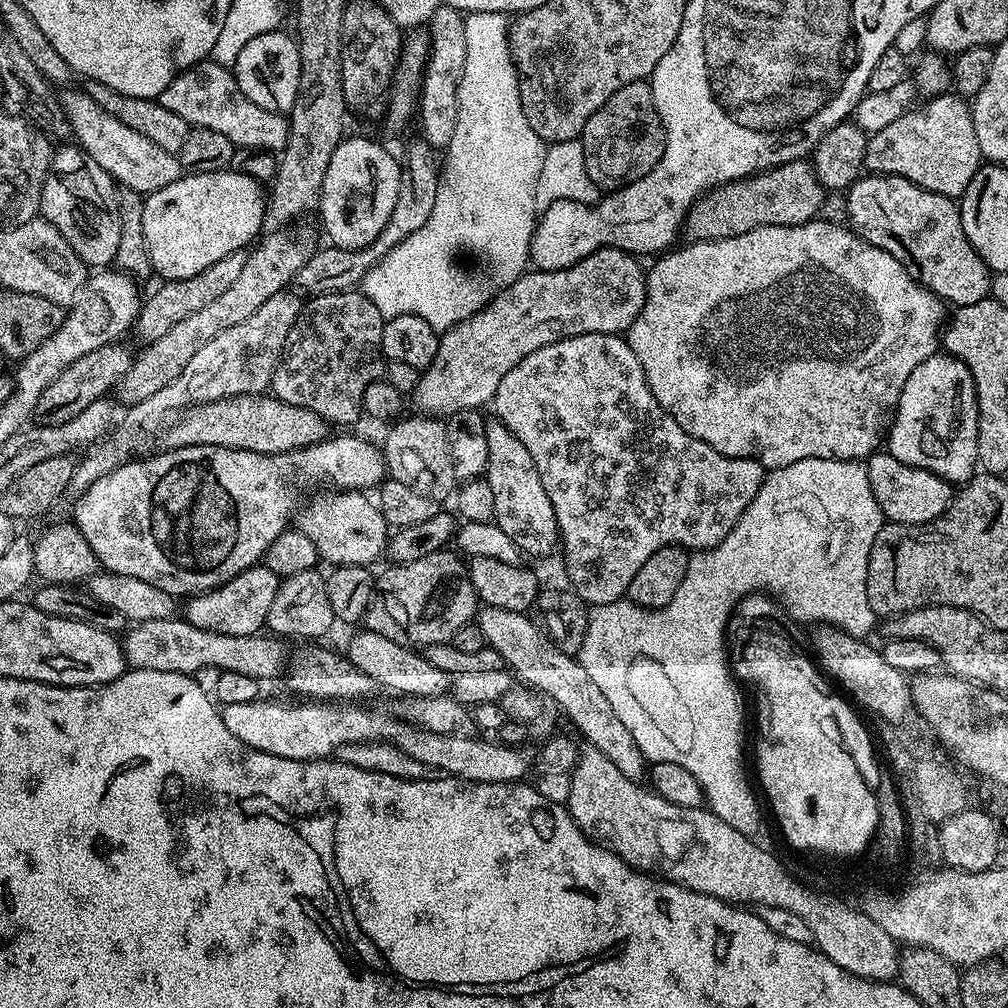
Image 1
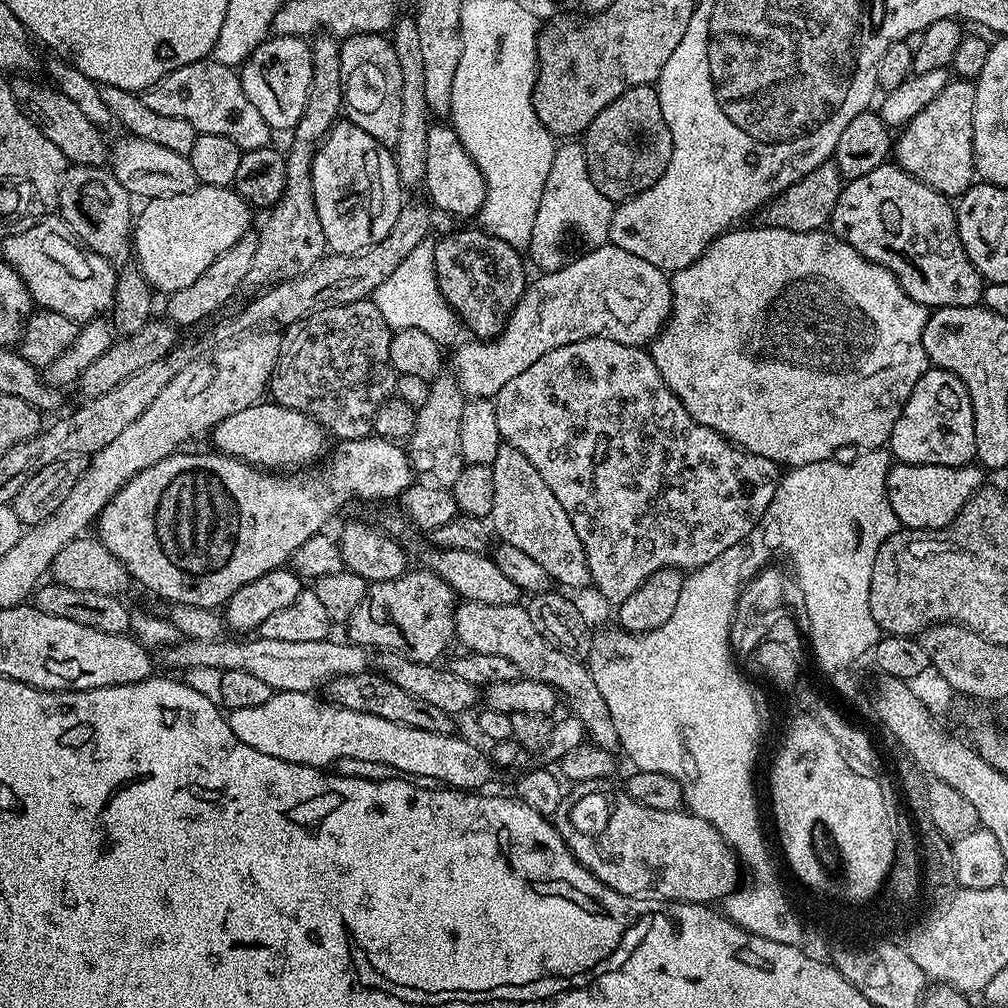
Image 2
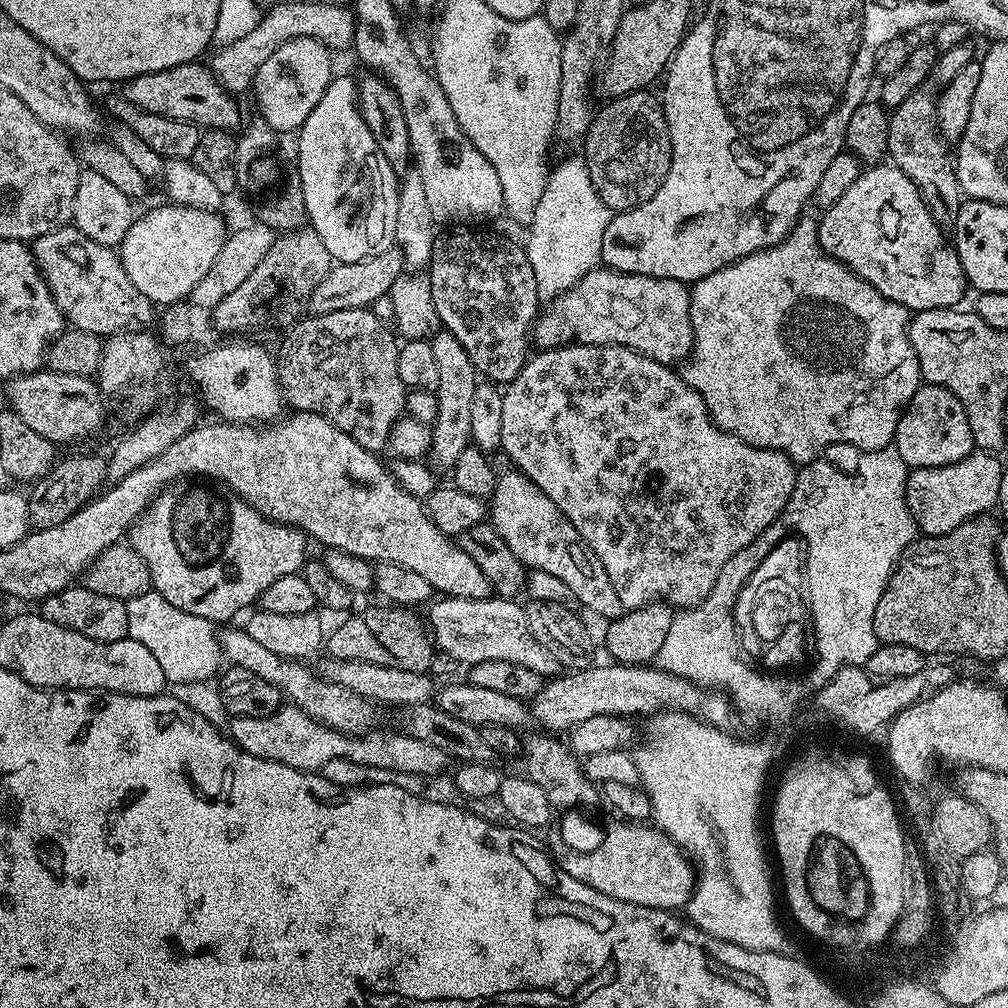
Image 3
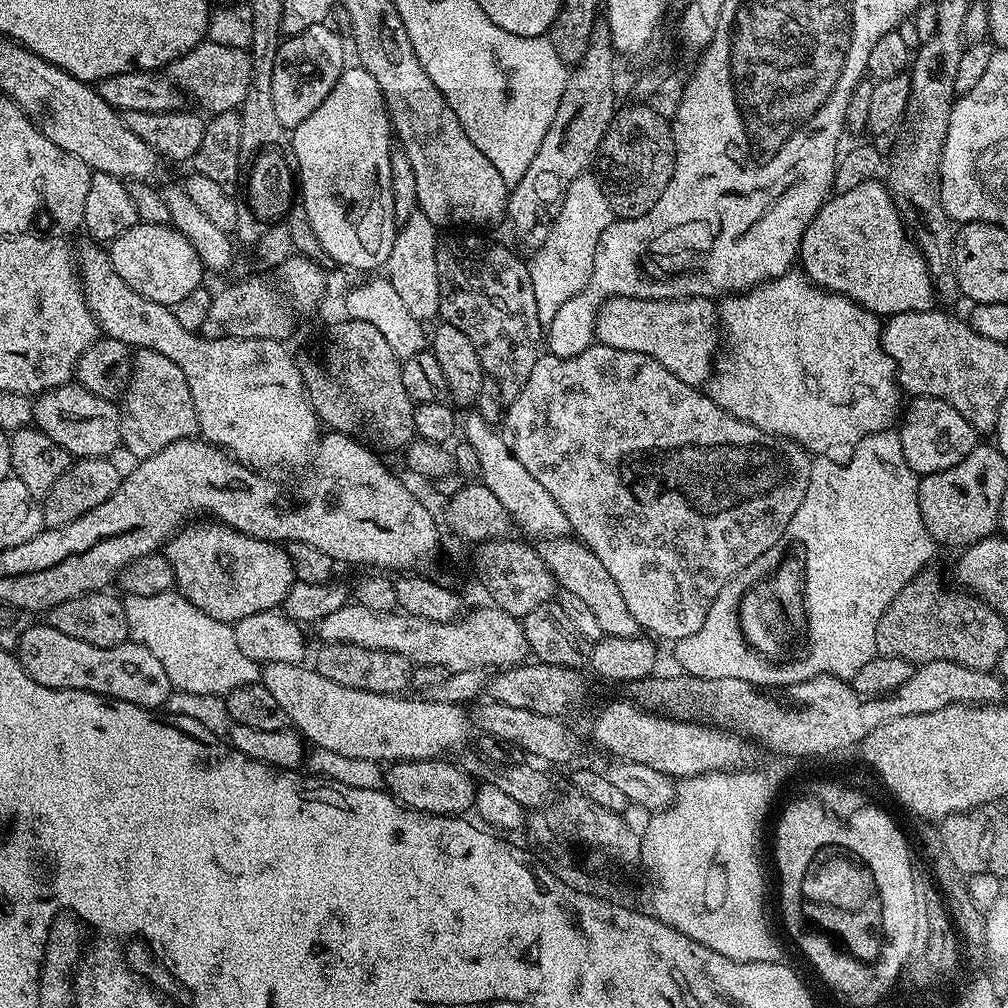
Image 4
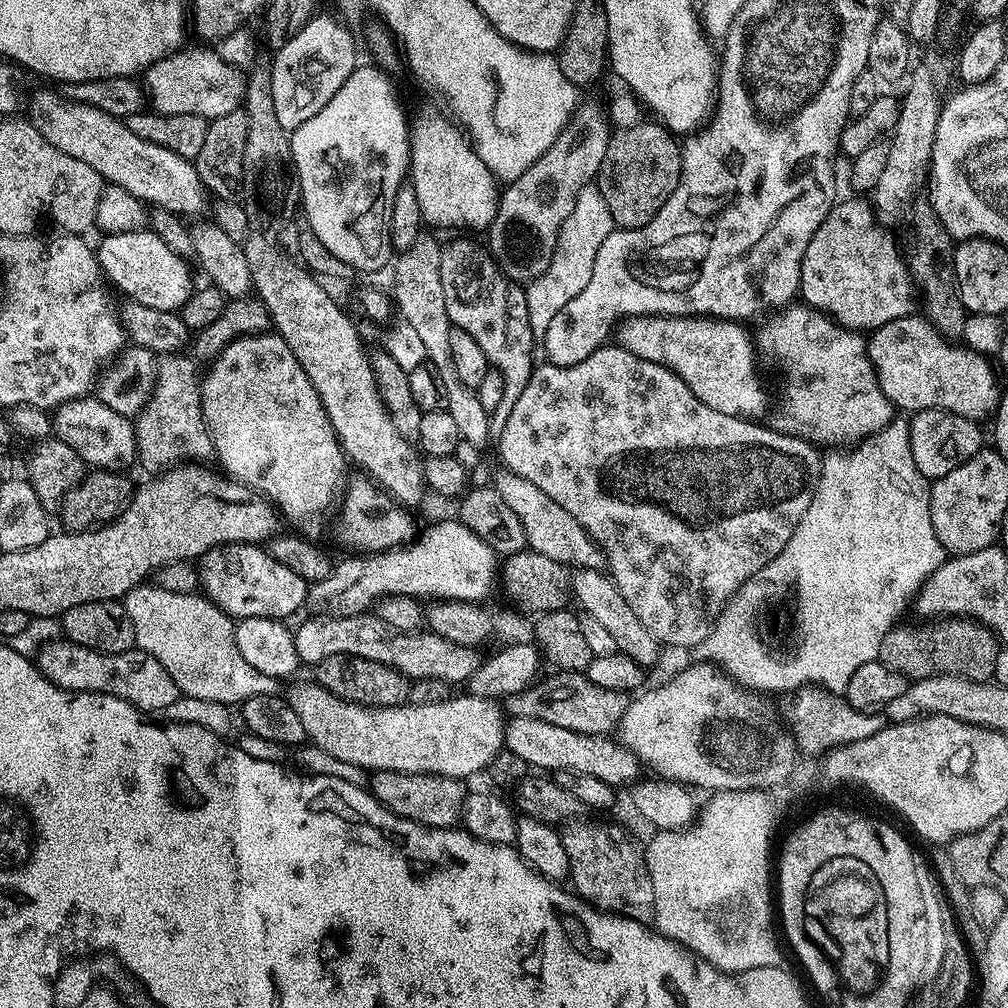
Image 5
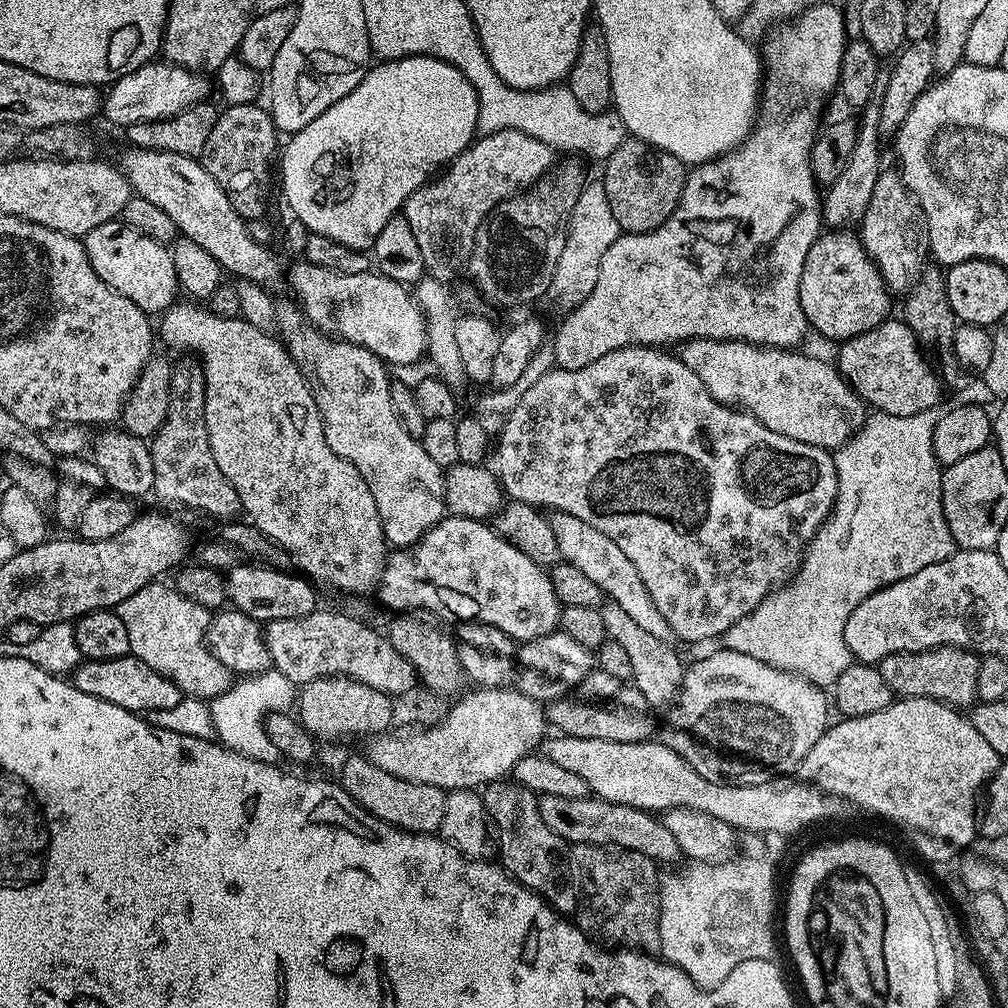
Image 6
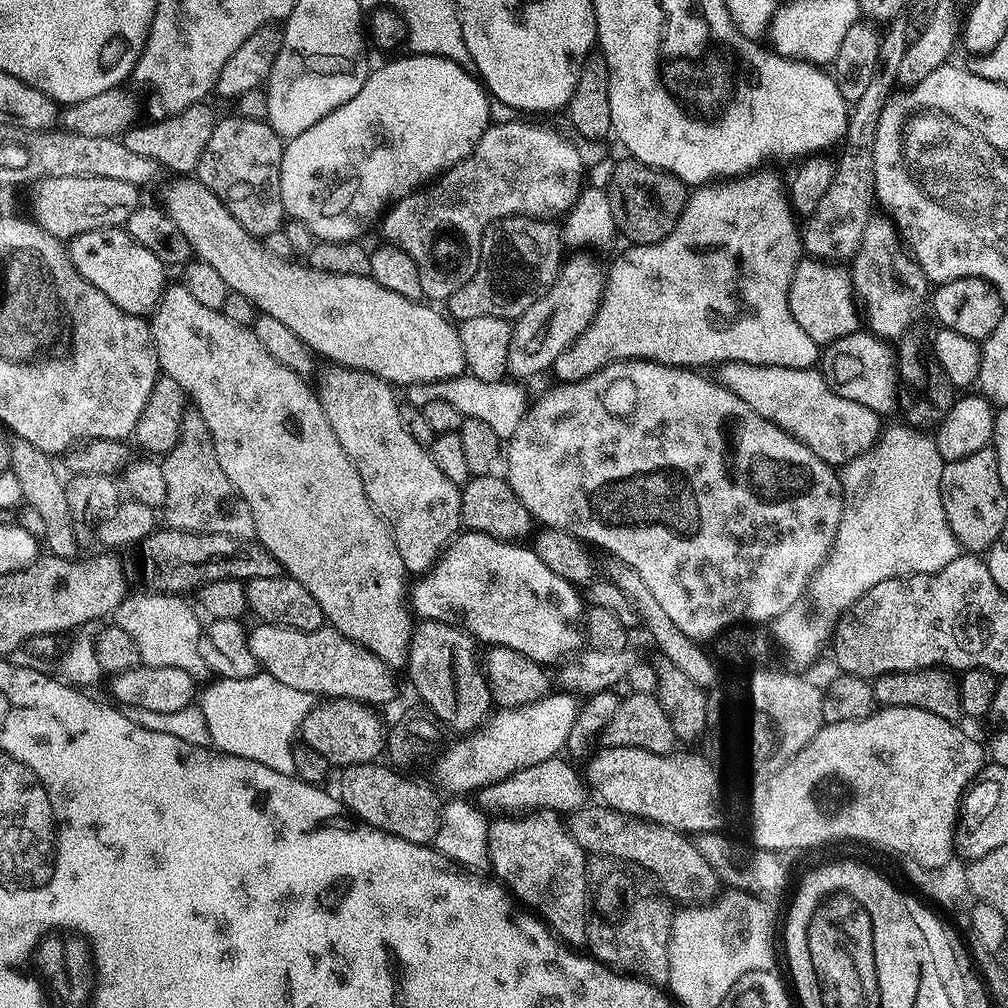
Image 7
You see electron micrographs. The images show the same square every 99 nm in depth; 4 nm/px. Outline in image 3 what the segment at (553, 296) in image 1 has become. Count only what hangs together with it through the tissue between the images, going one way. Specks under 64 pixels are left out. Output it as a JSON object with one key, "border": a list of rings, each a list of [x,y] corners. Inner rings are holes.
{"border":[[[597,266],[591,268],[585,276],[574,286],[570,286],[570,290],[566,290],[562,295],[557,296],[537,315],[534,325],[534,340],[540,343],[541,349],[558,348],[561,345],[571,344],[620,344],[624,348],[633,348],[634,351],[640,352],[643,356],[654,358],[660,364],[669,366],[679,365],[681,362],[689,359],[692,350],[692,323],[690,322],[690,298],[692,293],[689,285],[683,284],[681,280],[671,280],[670,278],[654,278],[653,276],[643,276],[642,274],[630,274],[623,270],[615,272],[612,268],[604,268],[605,266]]]}

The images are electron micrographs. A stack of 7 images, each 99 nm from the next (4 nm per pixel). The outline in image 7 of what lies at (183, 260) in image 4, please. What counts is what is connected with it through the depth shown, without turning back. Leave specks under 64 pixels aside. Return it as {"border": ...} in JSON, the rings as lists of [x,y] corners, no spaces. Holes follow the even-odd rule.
{"border":[[[123,227],[99,228],[73,236],[70,255],[78,274],[102,290],[110,302],[135,316],[147,317],[155,312],[166,287],[166,266],[153,252],[146,250],[146,246],[134,242],[132,235]]]}

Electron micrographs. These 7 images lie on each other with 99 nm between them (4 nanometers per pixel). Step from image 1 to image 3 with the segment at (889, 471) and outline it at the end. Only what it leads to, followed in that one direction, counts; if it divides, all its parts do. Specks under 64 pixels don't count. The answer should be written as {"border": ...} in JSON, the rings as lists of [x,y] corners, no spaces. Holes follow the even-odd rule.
{"border":[[[974,450],[957,464],[911,469],[904,483],[904,493],[906,506],[917,529],[924,536],[941,536],[950,534],[950,530],[973,520],[975,516],[991,513],[999,505],[998,490],[1006,470],[1005,465],[1000,465],[1000,458],[995,452]]]}

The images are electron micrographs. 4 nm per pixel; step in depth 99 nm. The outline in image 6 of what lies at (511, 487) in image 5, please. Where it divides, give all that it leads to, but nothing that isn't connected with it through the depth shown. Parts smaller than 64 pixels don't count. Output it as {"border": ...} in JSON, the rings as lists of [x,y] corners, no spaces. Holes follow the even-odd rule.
{"border":[[[553,511],[550,519],[554,538],[558,538],[558,548],[563,563],[578,566],[578,570],[582,570],[582,574],[586,574],[586,578],[590,578],[590,582],[594,582],[611,603],[622,606],[622,610],[626,610],[626,614],[630,614],[630,618],[634,618],[638,626],[654,634],[654,638],[667,641],[673,639],[670,622],[666,622],[658,606],[654,606],[654,598],[650,598],[646,582],[642,582],[638,570],[634,570],[634,562],[626,558],[626,553],[619,548],[618,542],[606,538],[602,530],[594,530],[590,522],[582,522],[582,518],[574,518],[572,514]]]}

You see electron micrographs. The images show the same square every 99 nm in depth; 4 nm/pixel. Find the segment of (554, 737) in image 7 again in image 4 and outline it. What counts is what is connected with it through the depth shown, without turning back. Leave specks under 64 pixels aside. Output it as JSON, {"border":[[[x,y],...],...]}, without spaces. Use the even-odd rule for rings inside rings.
{"border":[[[270,662],[263,665],[262,683],[274,699],[286,710],[289,725],[299,732],[309,745],[335,750],[355,760],[375,760],[377,762],[399,762],[401,760],[435,760],[449,755],[451,748],[464,744],[468,735],[474,732],[474,724],[459,704],[447,704],[431,698],[407,700],[407,695],[387,696],[366,690],[354,690],[350,686],[338,686],[330,678],[322,678],[315,667],[290,662]]]}

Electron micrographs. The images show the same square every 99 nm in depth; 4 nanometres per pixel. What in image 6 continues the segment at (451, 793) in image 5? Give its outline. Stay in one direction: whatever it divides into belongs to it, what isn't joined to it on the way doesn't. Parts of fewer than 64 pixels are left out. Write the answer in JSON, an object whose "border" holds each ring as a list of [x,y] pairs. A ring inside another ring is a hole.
{"border":[[[367,755],[352,756],[340,768],[338,783],[341,788],[354,798],[371,816],[377,816],[382,822],[393,824],[395,828],[405,828],[408,832],[425,834],[439,833],[442,826],[442,814],[446,814],[448,792],[438,786],[426,786],[418,782],[406,782],[378,770],[368,761]]]}

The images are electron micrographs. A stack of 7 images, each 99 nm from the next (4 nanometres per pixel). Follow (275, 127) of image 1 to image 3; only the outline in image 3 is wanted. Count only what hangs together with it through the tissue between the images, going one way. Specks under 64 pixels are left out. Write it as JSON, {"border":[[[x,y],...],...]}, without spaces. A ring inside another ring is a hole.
{"border":[[[193,62],[170,70],[158,70],[154,74],[138,74],[123,85],[122,94],[134,102],[138,110],[146,110],[146,114],[162,114],[162,118],[190,122],[201,130],[220,128],[224,132],[232,132],[239,129],[242,119],[236,105],[237,97],[218,83],[211,67],[204,65],[203,68],[202,65]]]}

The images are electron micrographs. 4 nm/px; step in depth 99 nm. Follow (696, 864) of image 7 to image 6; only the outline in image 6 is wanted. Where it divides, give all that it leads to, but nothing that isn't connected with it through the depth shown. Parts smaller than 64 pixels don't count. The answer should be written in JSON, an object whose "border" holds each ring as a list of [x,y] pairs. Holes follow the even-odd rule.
{"border":[[[546,794],[539,797],[538,810],[542,814],[542,822],[546,822],[546,826],[550,826],[550,830],[568,841],[569,845],[602,844],[613,848],[632,845],[632,848],[665,859],[674,856],[679,847],[663,819],[634,806],[606,802],[599,796],[589,794],[582,798],[558,798],[558,794]]]}

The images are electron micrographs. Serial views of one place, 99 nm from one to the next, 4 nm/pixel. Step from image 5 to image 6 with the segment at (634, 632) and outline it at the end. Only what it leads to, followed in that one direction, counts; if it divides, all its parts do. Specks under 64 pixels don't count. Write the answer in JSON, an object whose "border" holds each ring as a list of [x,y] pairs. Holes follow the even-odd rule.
{"border":[[[608,602],[600,608],[600,613],[602,624],[608,631],[607,639],[622,646],[622,650],[626,650],[626,655],[630,658],[633,671],[631,683],[642,692],[653,709],[660,710],[663,704],[671,705],[680,694],[686,669],[685,662],[680,661],[679,654],[671,648],[673,645],[662,638],[654,638],[654,634],[638,626],[638,622],[634,622],[634,618],[630,618],[630,614],[622,610],[622,606]]]}

